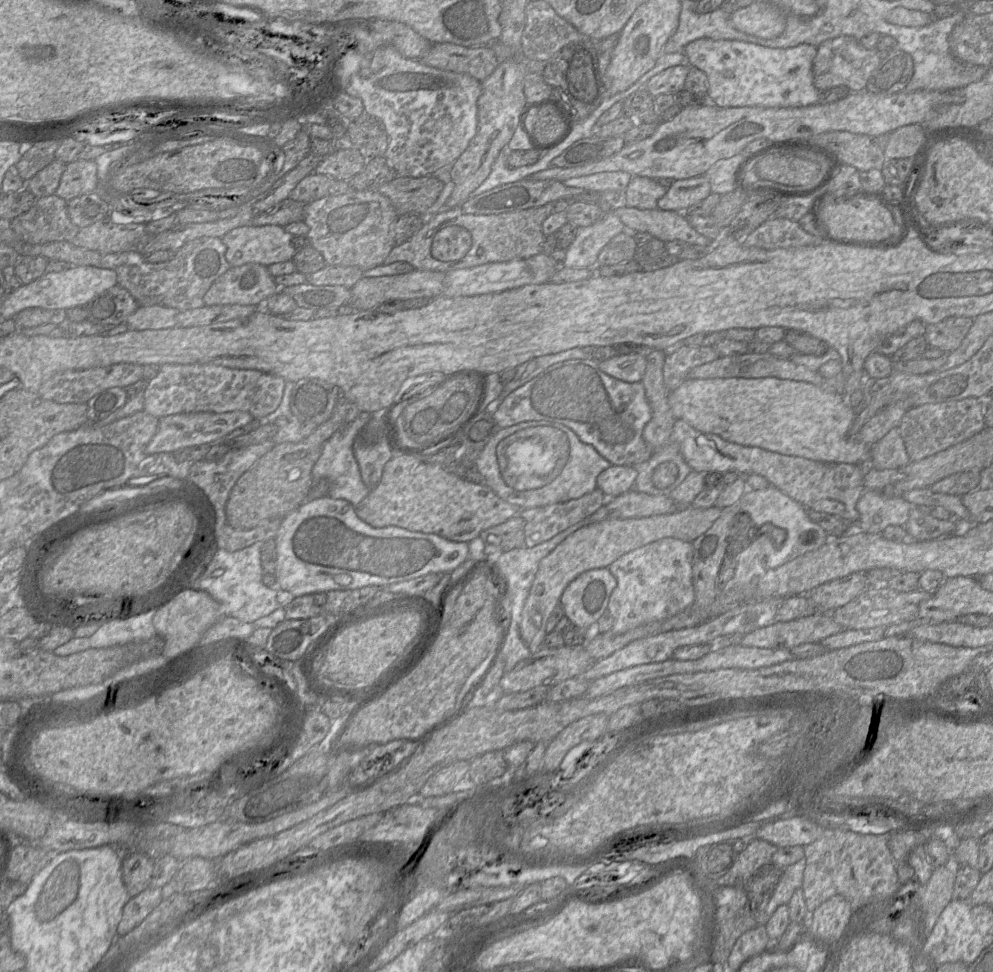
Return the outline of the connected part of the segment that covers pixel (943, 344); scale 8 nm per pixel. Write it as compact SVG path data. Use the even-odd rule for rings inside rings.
M948 317L944 320L925 326L924 337L929 347L936 347L945 353L955 350L963 341L973 324L971 317Z

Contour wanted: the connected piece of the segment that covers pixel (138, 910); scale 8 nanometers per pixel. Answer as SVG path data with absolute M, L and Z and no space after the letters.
M148 887L124 905L117 935L125 935L139 925L162 901L161 888Z

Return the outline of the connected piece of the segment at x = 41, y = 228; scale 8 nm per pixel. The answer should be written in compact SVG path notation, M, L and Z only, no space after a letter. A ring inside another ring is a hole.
M53 194L36 198L33 206L9 222L17 237L27 243L72 242L80 228L72 223L67 201Z

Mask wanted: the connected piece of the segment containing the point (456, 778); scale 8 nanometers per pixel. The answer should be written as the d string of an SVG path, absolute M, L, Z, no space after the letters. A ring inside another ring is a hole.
M461 760L443 767L432 775L419 791L419 797L442 796L453 792L453 787L460 782L470 769L470 761Z

